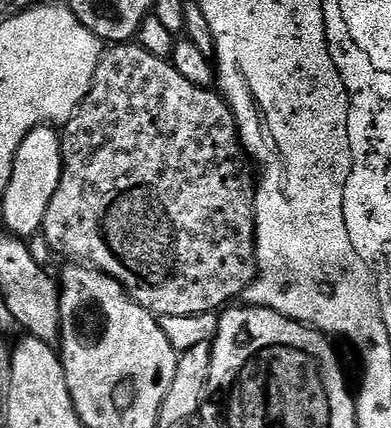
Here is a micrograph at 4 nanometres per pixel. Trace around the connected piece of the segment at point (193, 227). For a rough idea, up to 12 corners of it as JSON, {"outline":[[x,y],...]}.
{"outline":[[109,44],[42,237],[146,311],[256,273],[219,92]]}

